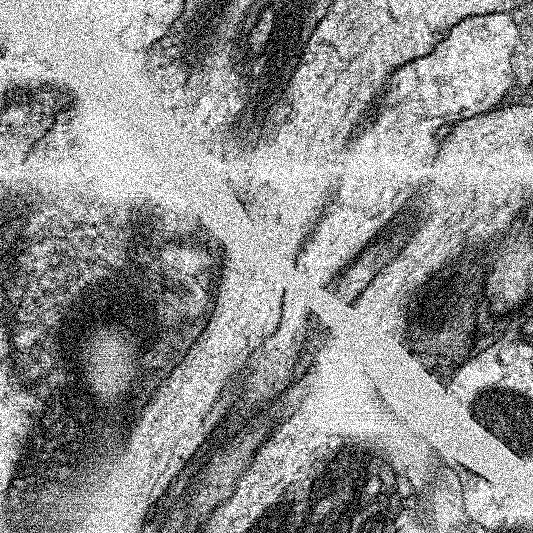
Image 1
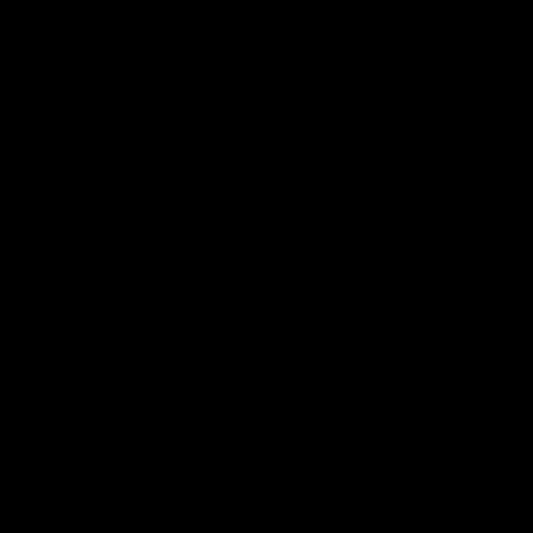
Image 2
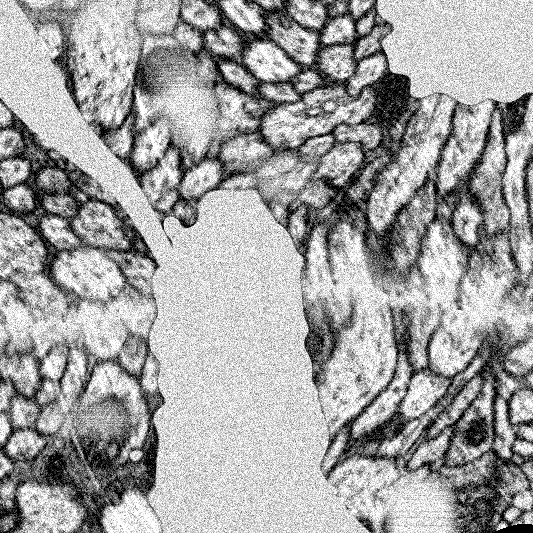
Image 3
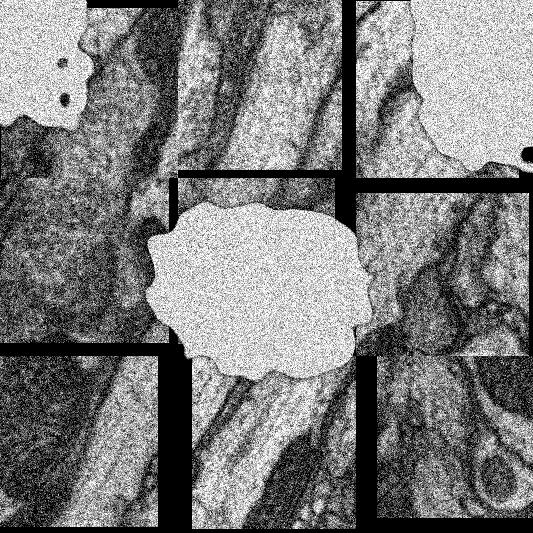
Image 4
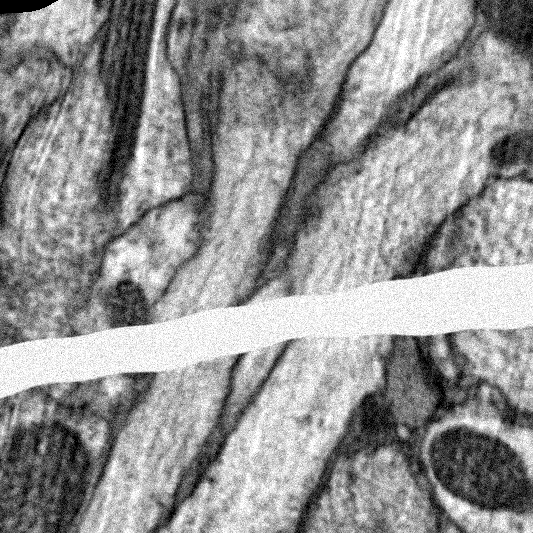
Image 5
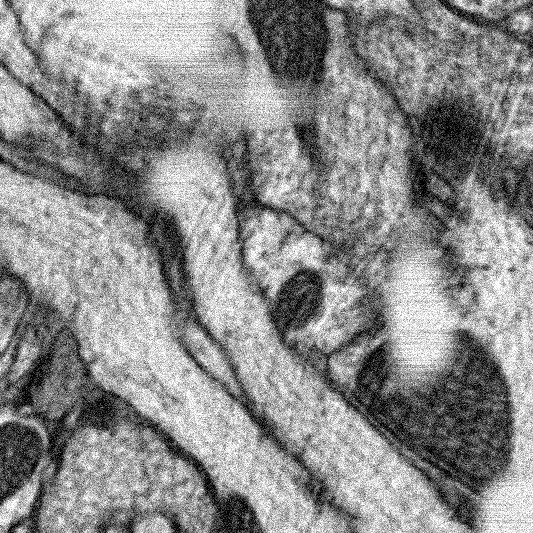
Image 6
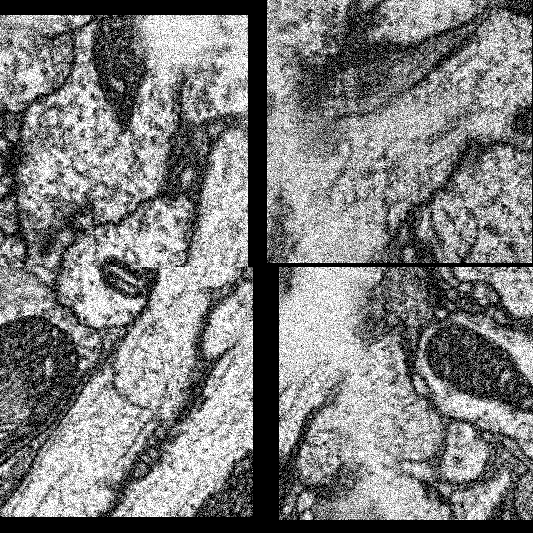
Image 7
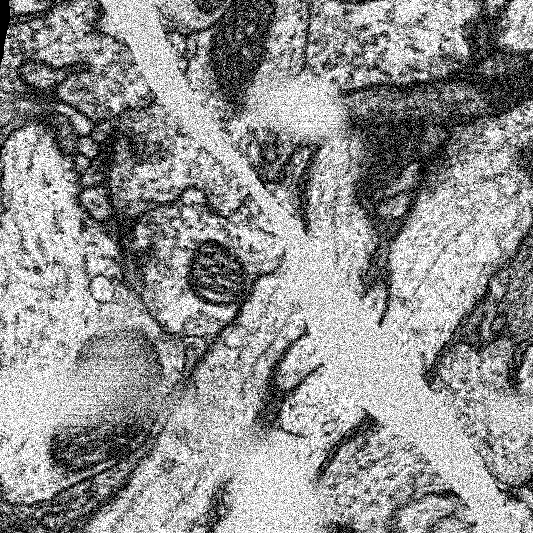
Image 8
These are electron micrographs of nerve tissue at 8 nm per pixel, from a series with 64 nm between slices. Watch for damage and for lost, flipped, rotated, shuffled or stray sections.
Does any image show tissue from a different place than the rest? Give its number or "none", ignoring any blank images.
3

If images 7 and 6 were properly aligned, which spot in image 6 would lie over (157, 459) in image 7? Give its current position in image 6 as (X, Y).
(306, 494)

